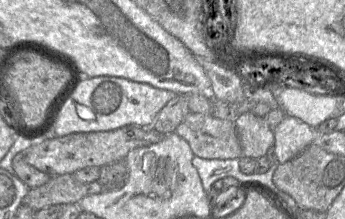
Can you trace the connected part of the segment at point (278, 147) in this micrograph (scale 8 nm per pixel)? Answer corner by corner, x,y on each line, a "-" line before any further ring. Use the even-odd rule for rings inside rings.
286,116
274,129
274,152
279,163
284,163
313,143
317,129
302,120

